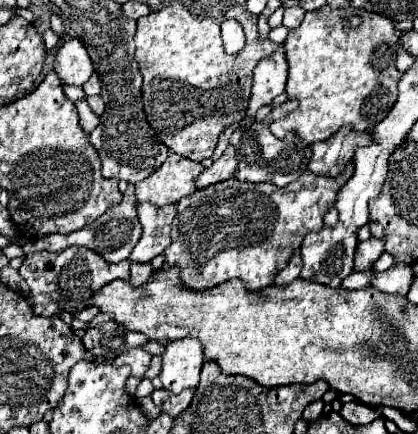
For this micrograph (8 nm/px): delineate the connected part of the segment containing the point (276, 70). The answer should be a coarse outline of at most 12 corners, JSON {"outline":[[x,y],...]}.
{"outline":[[276,51],[256,65],[248,107],[254,117],[286,89],[288,63]]}

